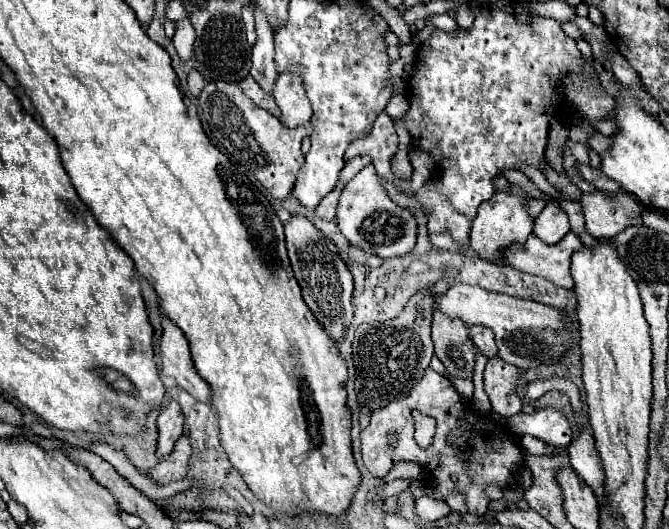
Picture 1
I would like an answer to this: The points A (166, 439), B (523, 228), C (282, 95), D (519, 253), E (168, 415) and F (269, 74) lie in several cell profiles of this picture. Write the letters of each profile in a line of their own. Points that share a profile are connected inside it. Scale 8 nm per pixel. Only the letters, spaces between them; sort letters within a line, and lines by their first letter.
A E
B
C
D
F

